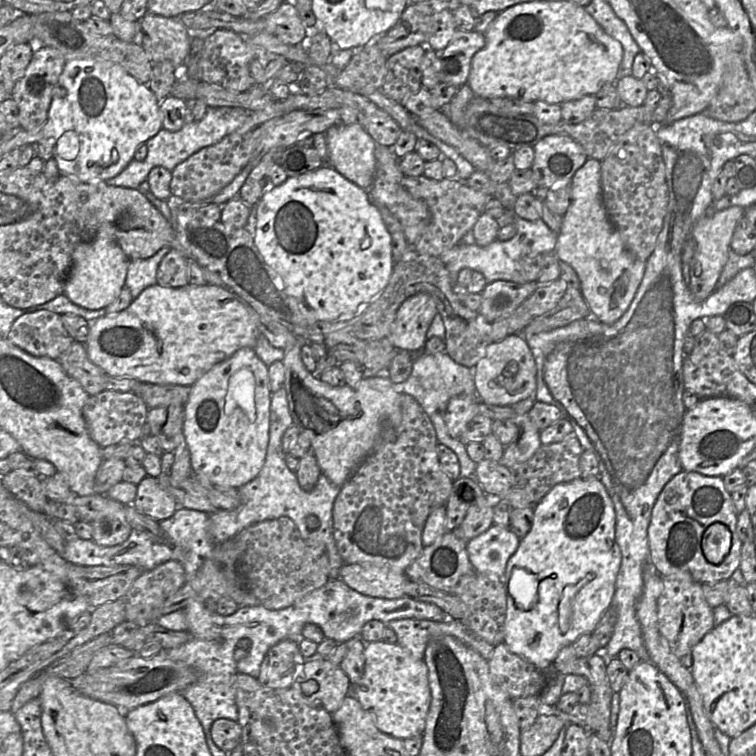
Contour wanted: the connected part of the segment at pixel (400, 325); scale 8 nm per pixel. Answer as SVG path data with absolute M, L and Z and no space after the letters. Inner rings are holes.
M417 293L406 299L392 325L392 345L399 350L423 351L427 331L437 313L435 300L428 293Z

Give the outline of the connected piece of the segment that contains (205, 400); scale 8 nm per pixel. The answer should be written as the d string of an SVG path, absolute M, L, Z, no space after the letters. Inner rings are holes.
M249 347L215 364L194 383L185 405L183 435L196 476L237 489L258 476L269 443L271 397L268 366Z

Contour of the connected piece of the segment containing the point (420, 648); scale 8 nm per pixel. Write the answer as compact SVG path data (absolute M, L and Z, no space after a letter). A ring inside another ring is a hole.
M446 618L443 622L417 619L399 619L386 624L397 634L397 644L414 658L424 660L430 640L449 635L460 640L488 660L495 646L477 637L462 621Z

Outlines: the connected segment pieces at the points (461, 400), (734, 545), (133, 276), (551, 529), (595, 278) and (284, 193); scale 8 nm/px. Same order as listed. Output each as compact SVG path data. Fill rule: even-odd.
M477 394L452 397L444 416L448 434L452 438L459 439L467 424L477 414L480 414Z
M682 470L664 486L653 506L647 530L649 562L661 577L689 574L698 583L730 579L739 568L743 544L736 530L737 516L731 494L724 487L723 478ZM714 523L725 525L732 535L730 550L719 564L709 563L701 546L705 529Z
M163 247L149 258L129 261L125 287L130 290L133 300L145 288L156 284L158 265L170 249L170 247Z
M598 477L557 484L533 509L532 527L520 539L503 576L507 599L503 643L538 669L550 671L559 651L581 635L591 634L605 610L612 605L621 553L615 540L614 506Z
M588 158L575 172L571 183L571 203L562 217L562 225L554 249L561 262L570 265L577 273L580 291L592 317L604 324L618 321L629 308L645 272L645 261L638 259L624 244L619 232L610 221L602 200L601 161Z
M330 165L291 177L279 186L268 189L254 207L256 215L256 226L253 241L262 255L265 263L281 278L285 293L289 296L289 303L294 314L294 322L307 327L317 321L334 321L337 319L351 319L357 312L372 302L386 287L393 271L393 258L391 248L391 236L383 222L381 213L377 206L371 201L368 191L360 188L348 180Z

